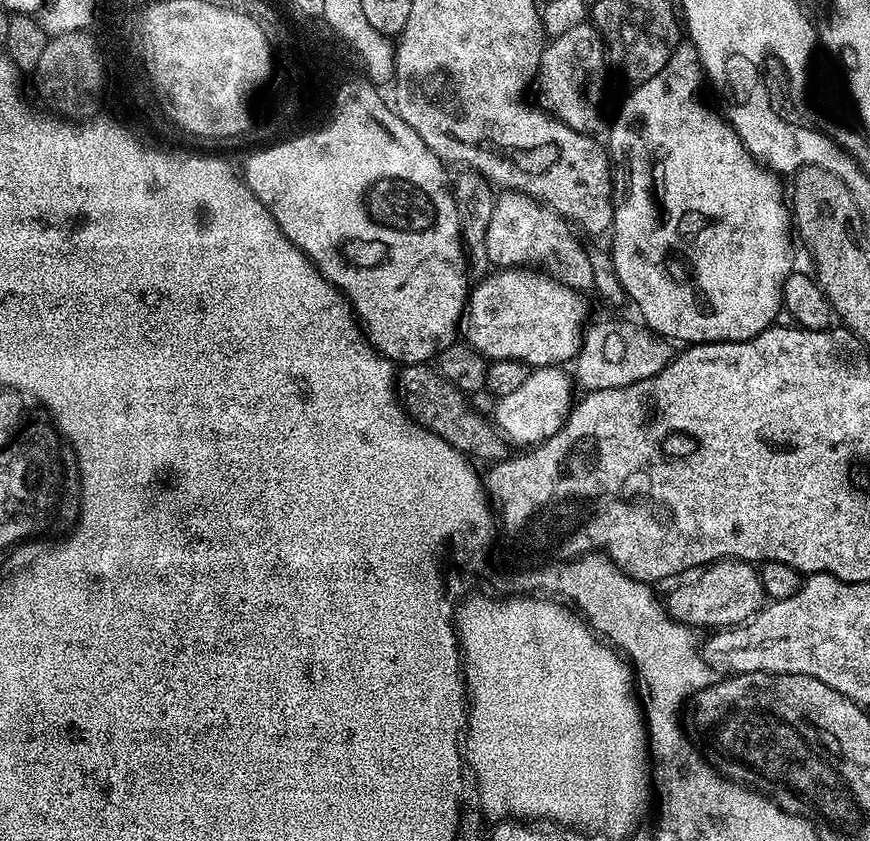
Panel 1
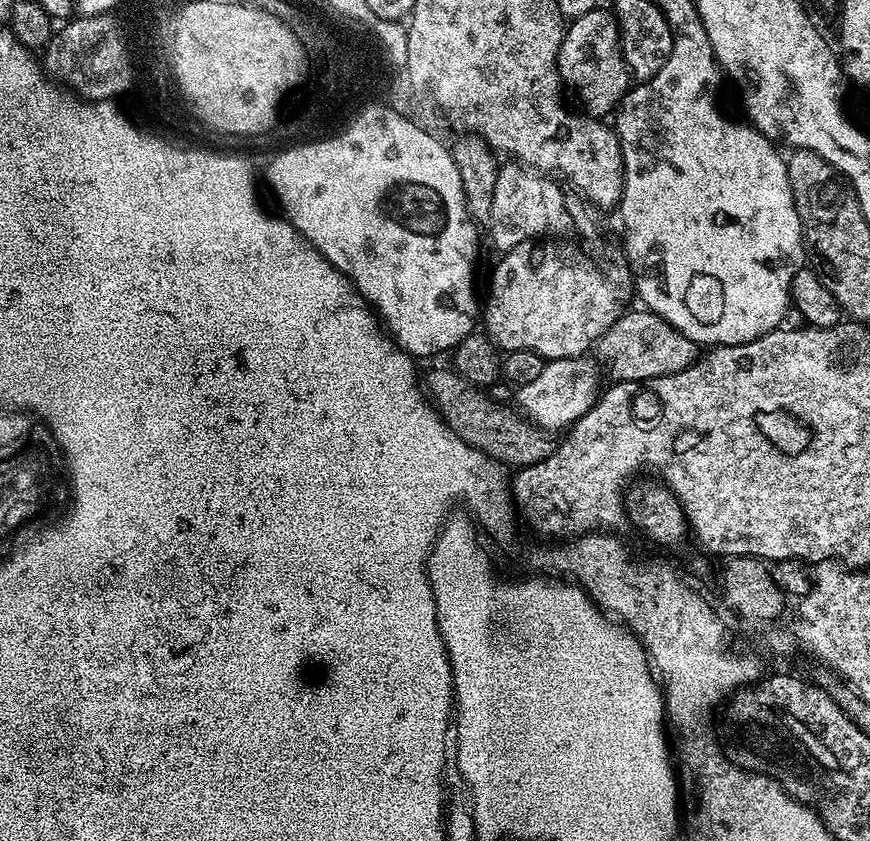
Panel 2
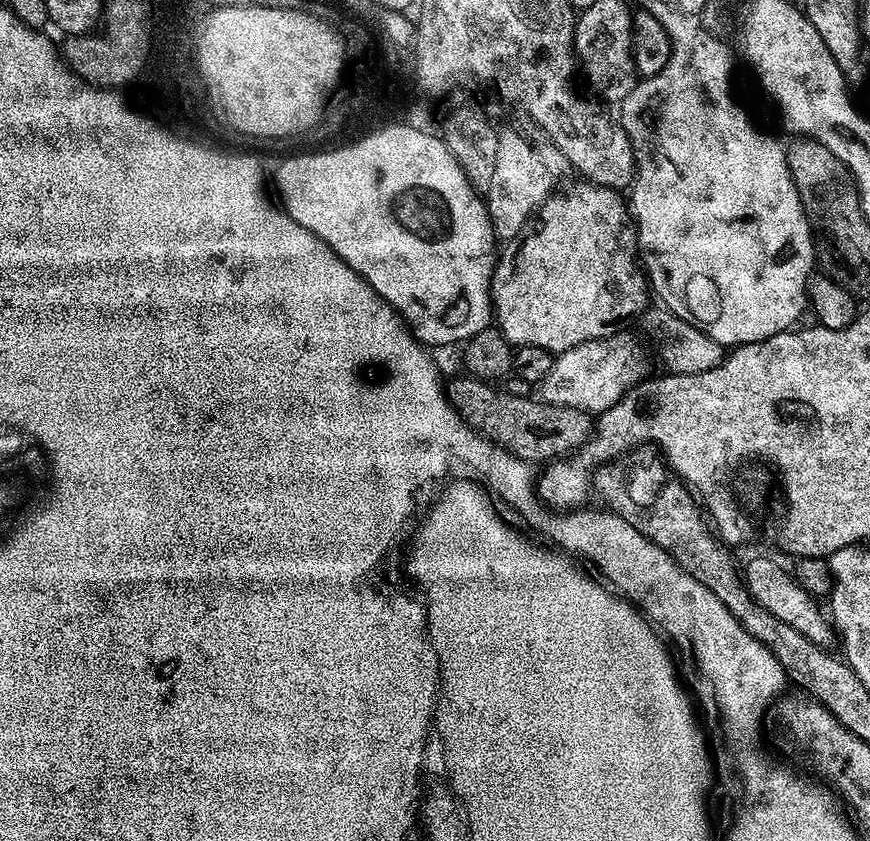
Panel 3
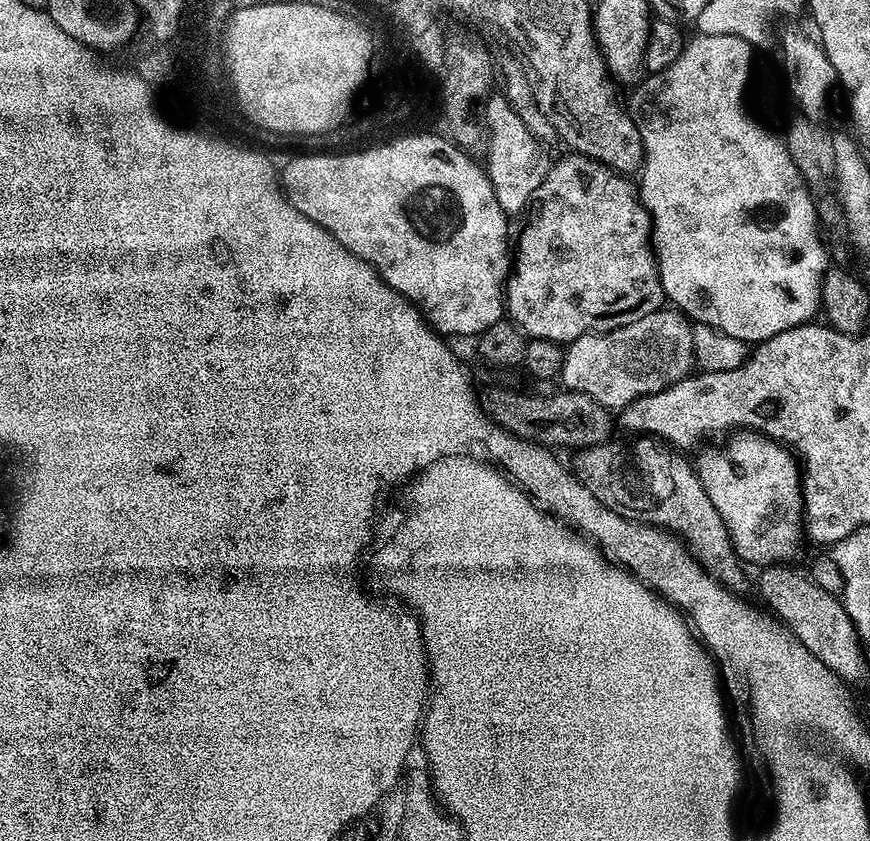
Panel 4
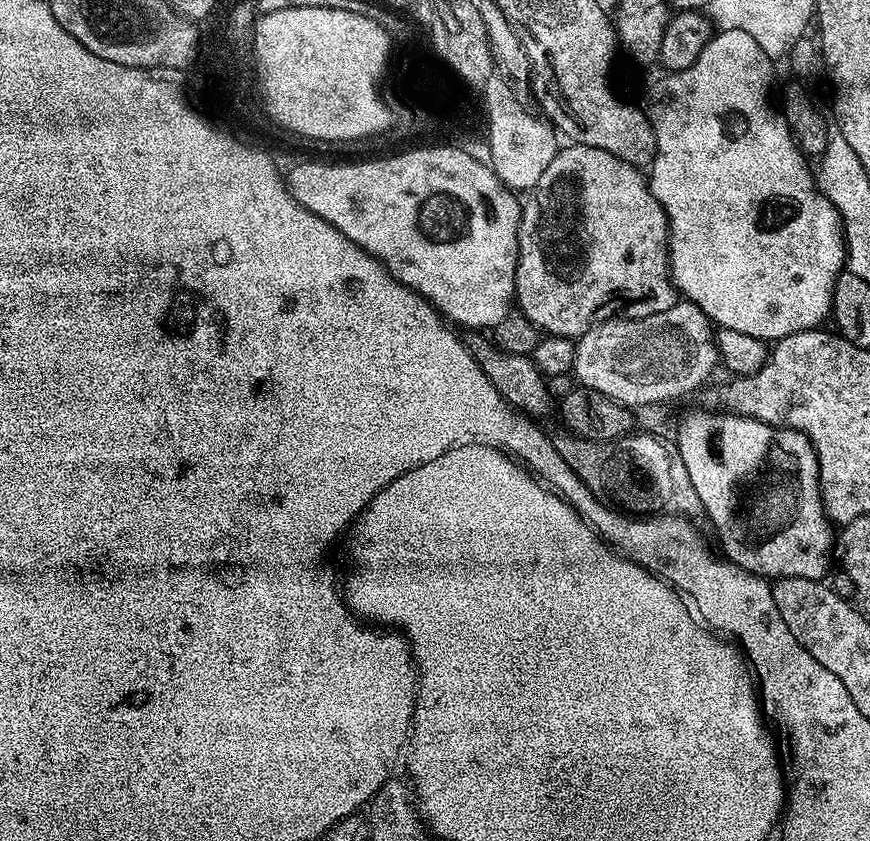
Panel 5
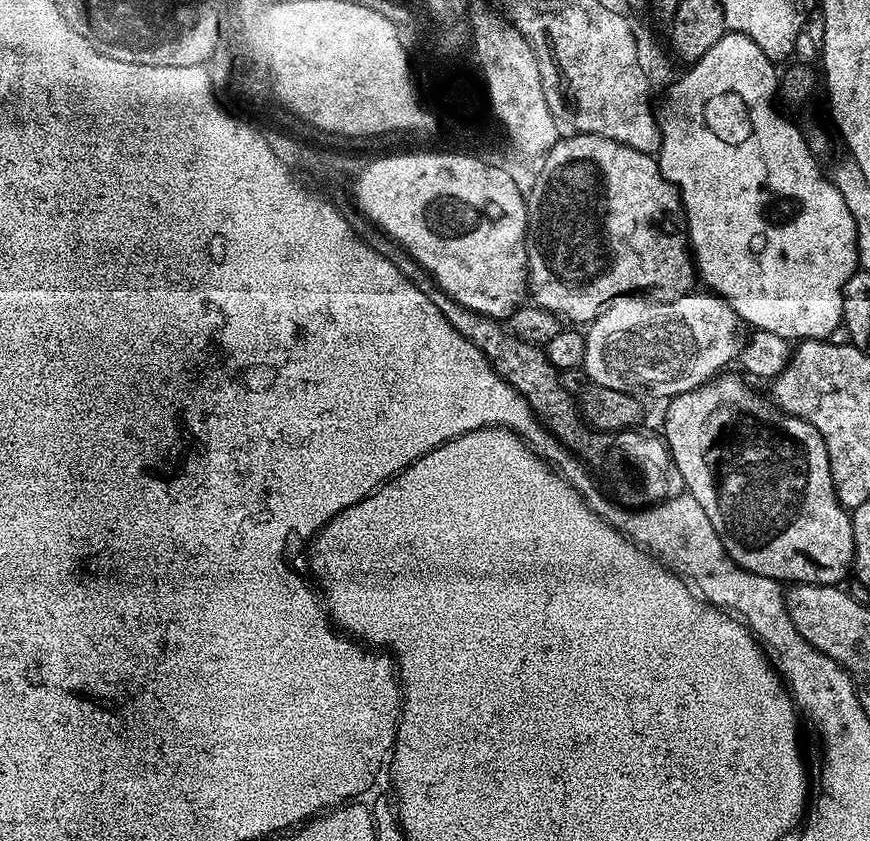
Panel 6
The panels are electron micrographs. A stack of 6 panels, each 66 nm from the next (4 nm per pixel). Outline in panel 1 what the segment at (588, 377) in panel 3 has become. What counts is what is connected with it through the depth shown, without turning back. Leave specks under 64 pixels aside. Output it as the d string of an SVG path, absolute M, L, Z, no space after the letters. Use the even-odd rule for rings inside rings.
M560 366L532 368L526 382L522 382L518 390L513 390L512 393L501 396L495 401L494 428L509 445L535 446L558 434L558 430L562 430L562 426L568 421L568 413L574 407L573 385L570 383L569 373L567 376L564 371L565 369Z

